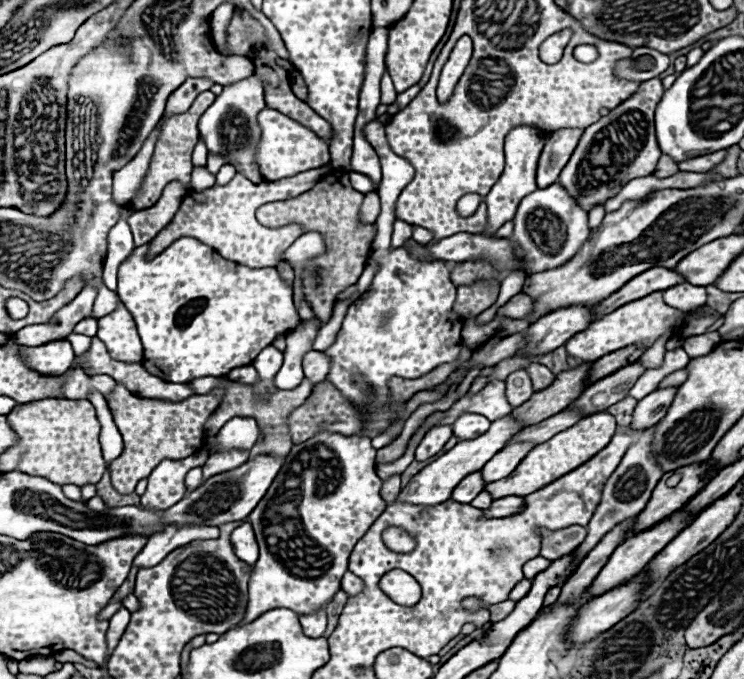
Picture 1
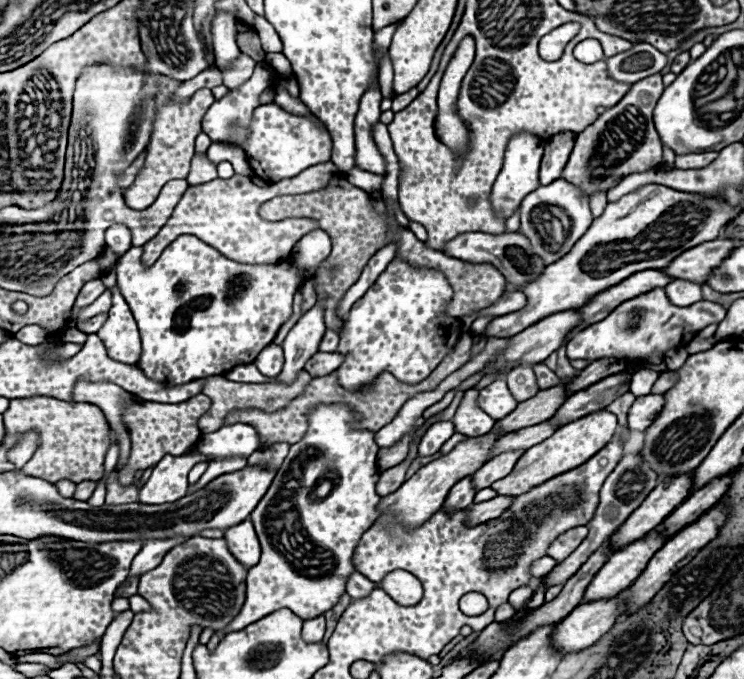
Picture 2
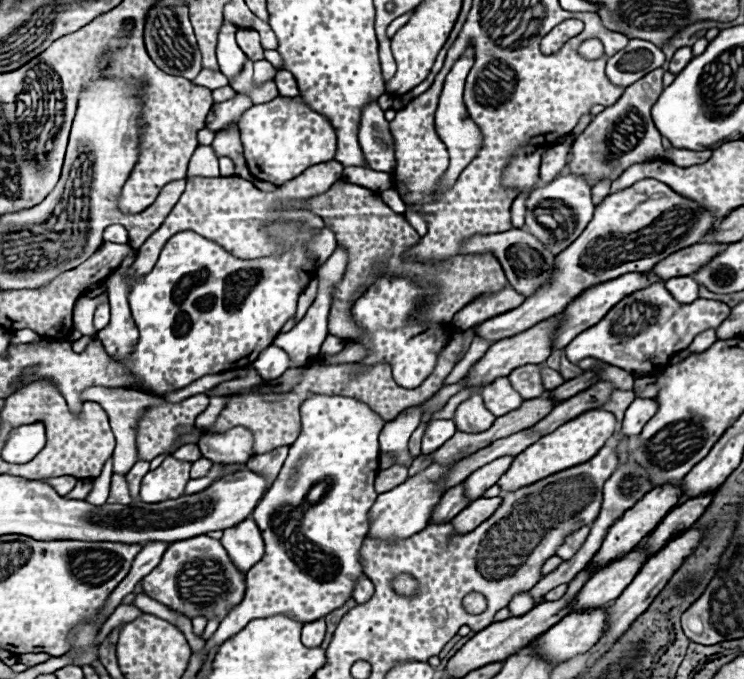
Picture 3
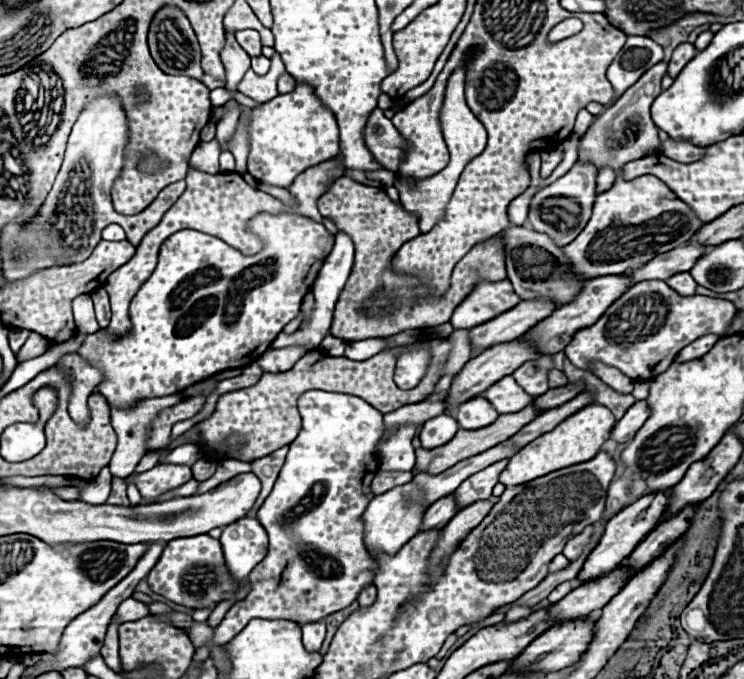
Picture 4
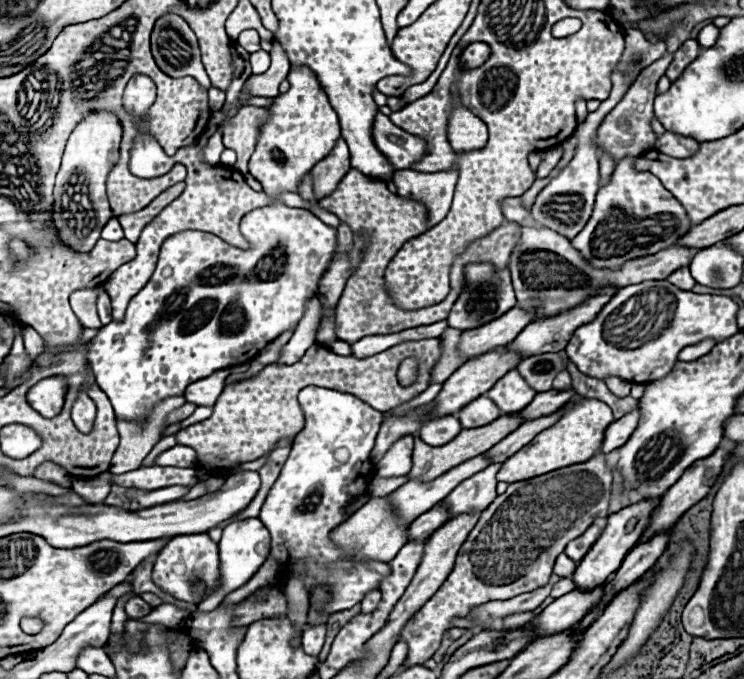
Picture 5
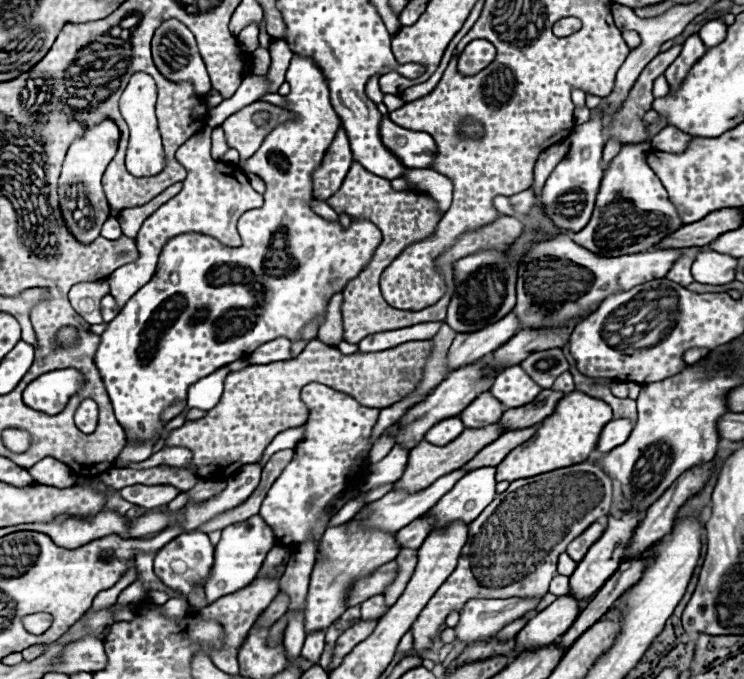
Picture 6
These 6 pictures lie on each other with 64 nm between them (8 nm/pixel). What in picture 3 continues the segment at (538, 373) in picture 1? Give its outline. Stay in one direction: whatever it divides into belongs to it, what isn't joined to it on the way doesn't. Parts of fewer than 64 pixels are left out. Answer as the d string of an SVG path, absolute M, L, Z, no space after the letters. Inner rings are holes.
M542 368L542 382L546 386L546 390L554 390L558 388L560 384L564 384L566 380L560 376L560 372L552 370L552 368Z

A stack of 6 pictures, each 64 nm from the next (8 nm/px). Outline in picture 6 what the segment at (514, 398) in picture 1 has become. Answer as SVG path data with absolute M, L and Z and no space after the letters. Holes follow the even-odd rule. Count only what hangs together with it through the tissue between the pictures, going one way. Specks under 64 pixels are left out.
M550 348L550 350L542 350L542 352L534 352L530 354L526 360L522 360L520 364L532 378L536 384L540 384L544 390L552 388L554 380L566 372L570 368L562 348Z

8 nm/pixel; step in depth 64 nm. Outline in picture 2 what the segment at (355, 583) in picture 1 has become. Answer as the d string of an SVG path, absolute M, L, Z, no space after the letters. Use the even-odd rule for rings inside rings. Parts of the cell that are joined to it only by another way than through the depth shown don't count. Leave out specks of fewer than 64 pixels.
M354 572L350 578L348 578L348 586L346 586L346 592L354 598L354 600L360 600L364 598L366 594L370 594L374 590L374 584L370 580L366 580L366 576Z

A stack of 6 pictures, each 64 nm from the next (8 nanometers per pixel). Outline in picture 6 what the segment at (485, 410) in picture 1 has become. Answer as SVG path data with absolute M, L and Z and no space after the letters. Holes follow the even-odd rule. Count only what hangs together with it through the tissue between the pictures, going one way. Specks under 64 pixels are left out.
M510 366L494 378L490 392L504 404L504 408L520 408L530 404L542 388L538 388L538 384L534 384L534 380L530 380L520 366Z

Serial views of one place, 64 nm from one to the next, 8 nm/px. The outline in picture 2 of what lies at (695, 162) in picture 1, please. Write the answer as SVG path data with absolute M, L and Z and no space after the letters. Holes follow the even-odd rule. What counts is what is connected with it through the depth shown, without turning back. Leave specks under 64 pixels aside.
M700 152L700 154L684 154L684 156L676 156L674 166L682 168L682 170L692 170L692 168L704 168L706 164L710 164L714 158L718 156L718 152Z

